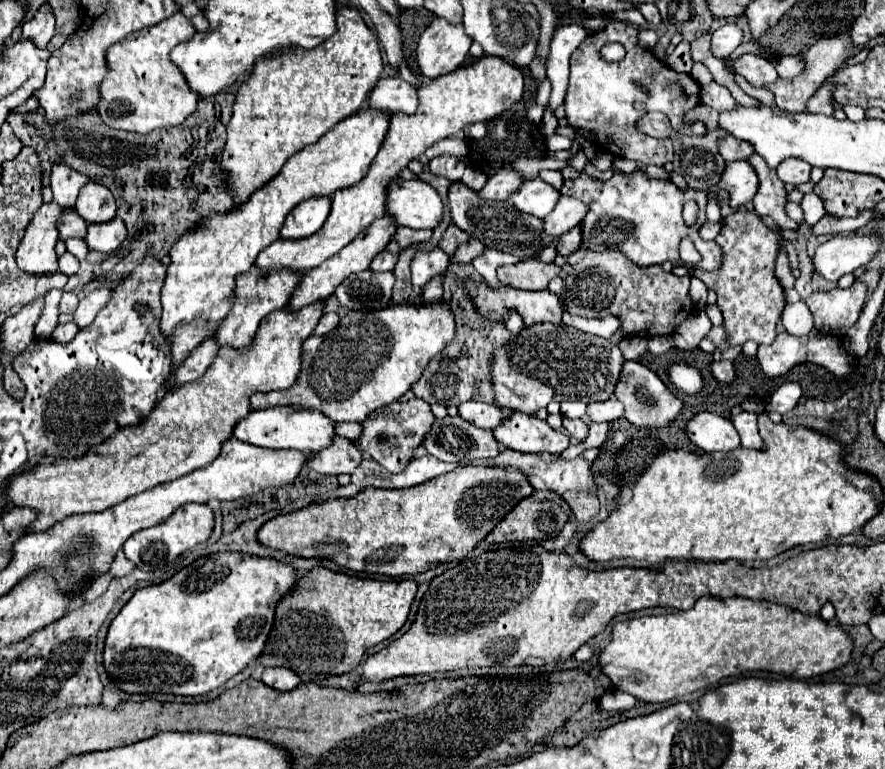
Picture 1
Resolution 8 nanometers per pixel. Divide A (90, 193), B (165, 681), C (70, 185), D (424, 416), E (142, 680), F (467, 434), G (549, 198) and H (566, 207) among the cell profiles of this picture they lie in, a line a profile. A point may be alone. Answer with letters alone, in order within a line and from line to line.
A
B E
C
D
F
G
H

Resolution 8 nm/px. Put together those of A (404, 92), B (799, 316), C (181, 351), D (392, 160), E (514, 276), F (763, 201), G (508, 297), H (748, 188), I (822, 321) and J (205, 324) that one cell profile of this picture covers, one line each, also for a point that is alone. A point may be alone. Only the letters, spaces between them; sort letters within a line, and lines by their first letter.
A
B
C J
D
E
F
G
H
I

